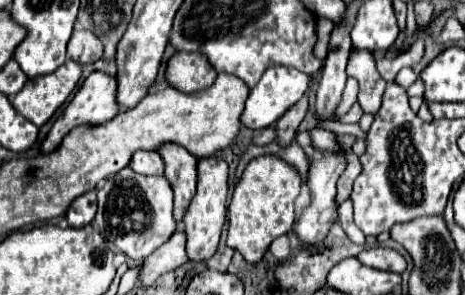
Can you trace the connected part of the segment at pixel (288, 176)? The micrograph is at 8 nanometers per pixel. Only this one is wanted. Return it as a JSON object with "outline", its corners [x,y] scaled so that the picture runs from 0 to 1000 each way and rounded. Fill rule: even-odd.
{"outline":[[[563,525],[563,532],[542,539],[529,559],[529,573],[525,573],[520,600],[512,607],[503,654],[499,654],[499,681],[490,702],[490,810],[486,810],[486,831],[499,837],[503,851],[516,851],[533,892],[563,885],[576,831],[594,803],[615,797],[628,776],[628,763],[632,763],[632,681],[645,654],[645,627],[649,627],[645,586],[637,580],[637,566],[628,566],[611,539],[602,539],[594,525]]]}

